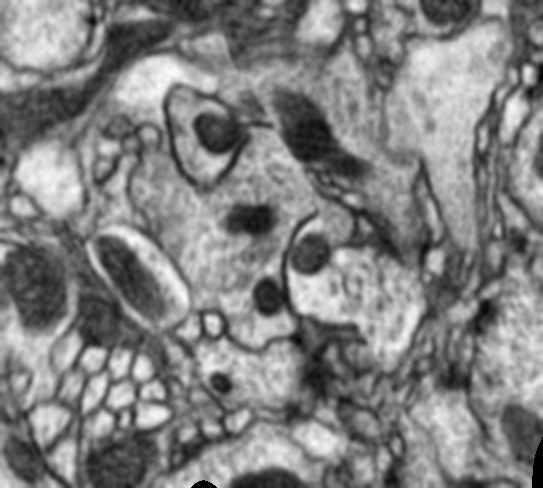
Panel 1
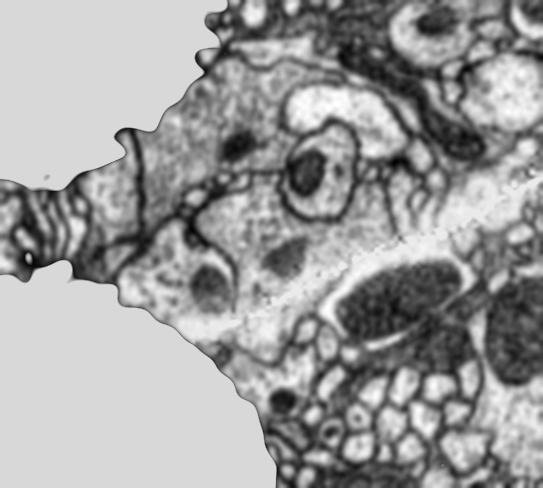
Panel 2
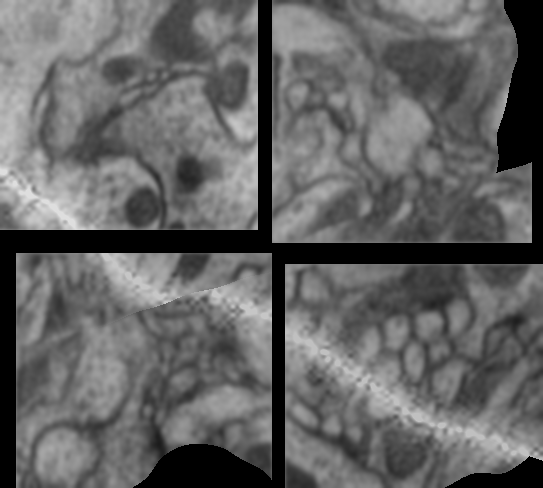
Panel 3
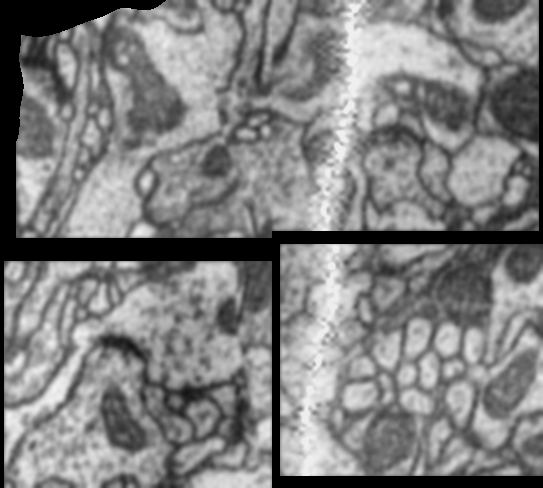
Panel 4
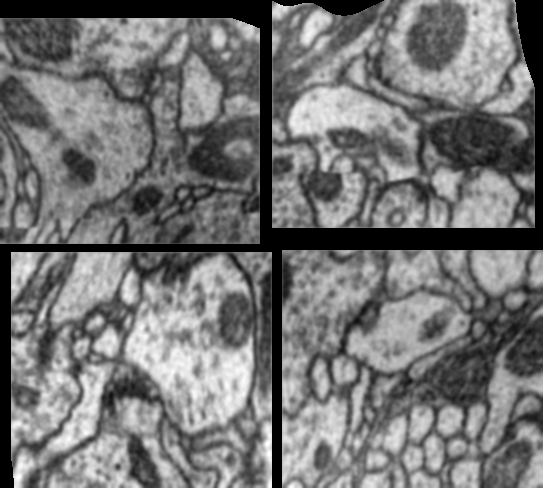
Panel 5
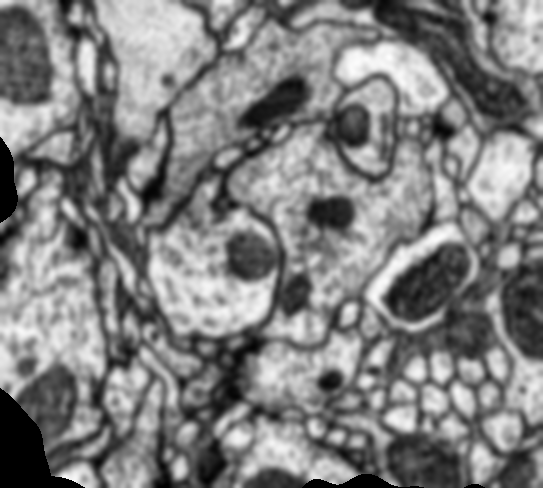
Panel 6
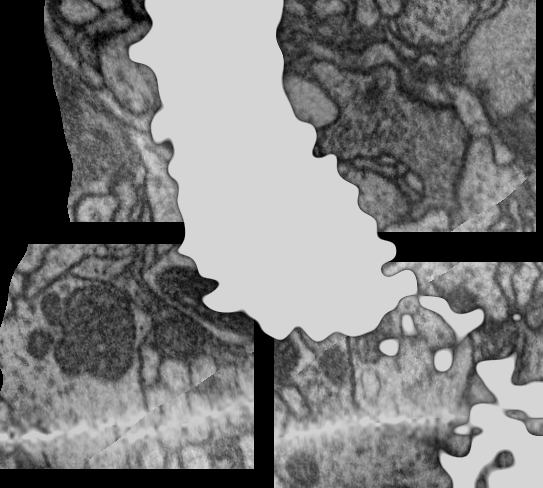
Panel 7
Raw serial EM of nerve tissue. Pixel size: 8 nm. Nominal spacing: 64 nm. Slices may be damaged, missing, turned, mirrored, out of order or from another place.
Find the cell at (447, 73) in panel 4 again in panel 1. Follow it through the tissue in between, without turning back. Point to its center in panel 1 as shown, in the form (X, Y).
(138, 93)

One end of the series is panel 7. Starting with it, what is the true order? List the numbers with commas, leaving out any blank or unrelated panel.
7, 2, 6, 1, 3, 5, 4

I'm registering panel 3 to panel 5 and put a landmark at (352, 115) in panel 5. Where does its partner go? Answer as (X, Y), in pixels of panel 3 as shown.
(320, 35)

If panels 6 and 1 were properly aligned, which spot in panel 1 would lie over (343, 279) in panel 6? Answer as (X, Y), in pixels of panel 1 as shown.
(222, 291)

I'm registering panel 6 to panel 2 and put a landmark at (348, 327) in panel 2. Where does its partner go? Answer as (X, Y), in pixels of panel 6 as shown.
(387, 311)

